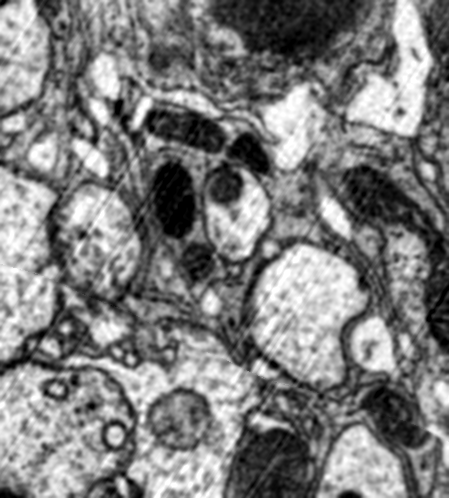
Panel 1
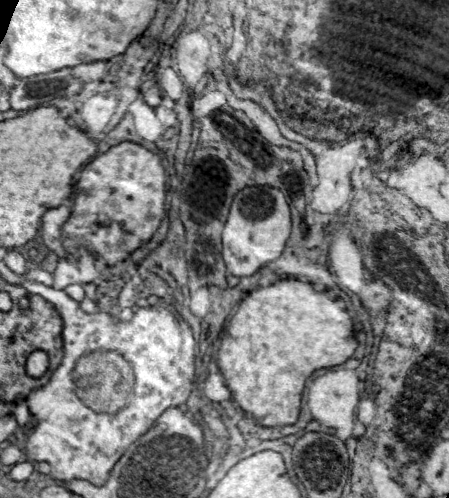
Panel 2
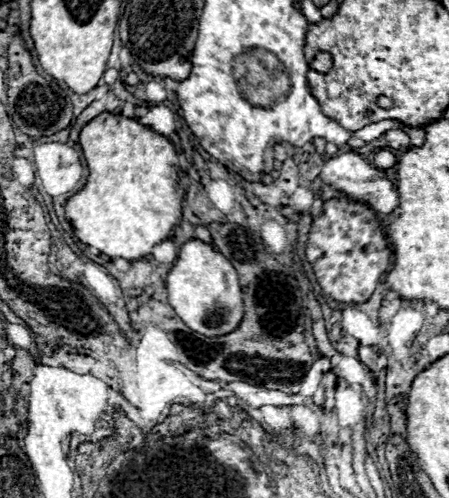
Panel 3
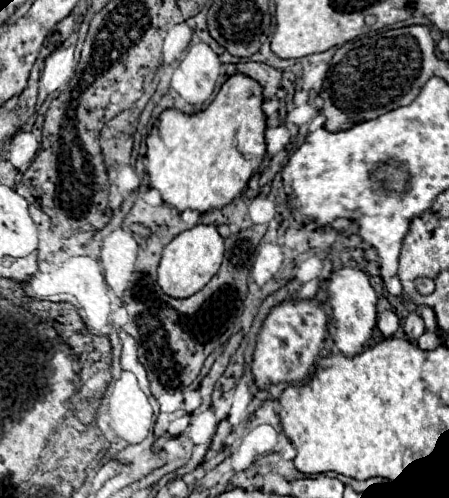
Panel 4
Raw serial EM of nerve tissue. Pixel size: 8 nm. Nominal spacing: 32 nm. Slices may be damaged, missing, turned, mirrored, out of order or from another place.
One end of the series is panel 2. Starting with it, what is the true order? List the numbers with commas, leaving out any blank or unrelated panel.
2, 1, 3, 4

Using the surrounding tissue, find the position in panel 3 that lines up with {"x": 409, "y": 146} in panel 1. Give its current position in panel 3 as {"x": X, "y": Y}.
{"x": 40, "y": 357}

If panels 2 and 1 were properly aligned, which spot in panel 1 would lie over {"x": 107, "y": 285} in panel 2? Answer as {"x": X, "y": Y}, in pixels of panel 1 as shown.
{"x": 139, "y": 334}

